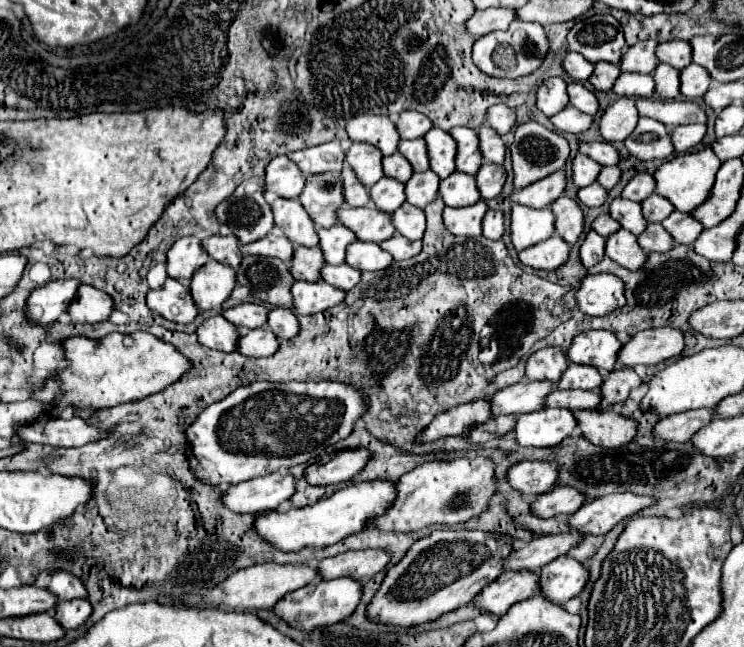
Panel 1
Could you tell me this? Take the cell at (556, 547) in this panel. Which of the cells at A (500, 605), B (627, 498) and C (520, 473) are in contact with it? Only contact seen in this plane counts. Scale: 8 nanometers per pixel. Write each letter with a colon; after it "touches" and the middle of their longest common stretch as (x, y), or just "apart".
A: touches (523, 569)
B: touches (579, 532)
C: apart

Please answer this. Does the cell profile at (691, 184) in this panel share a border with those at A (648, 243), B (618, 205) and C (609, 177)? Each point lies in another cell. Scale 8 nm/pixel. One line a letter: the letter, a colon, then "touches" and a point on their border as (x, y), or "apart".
A: apart
B: apart
C: apart

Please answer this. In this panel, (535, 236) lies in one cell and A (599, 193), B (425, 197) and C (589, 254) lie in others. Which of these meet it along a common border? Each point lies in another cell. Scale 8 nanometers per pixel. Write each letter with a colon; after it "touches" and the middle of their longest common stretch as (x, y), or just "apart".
A: apart
B: apart
C: apart

